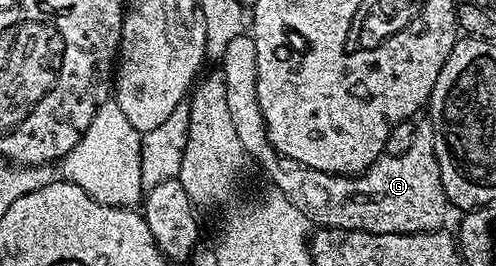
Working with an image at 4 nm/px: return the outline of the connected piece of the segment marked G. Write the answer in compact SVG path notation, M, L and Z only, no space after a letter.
M243 33L234 40L228 42L228 46L224 48L224 54L220 59L220 73L222 75L222 83L224 88L228 92L228 109L232 116L232 124L236 127L236 133L240 136L240 144L246 149L247 155L251 159L254 158L262 165L264 173L270 177L269 185L273 189L279 190L286 194L286 199L292 204L296 204L296 208L300 208L300 212L304 212L304 216L308 216L311 223L317 224L322 228L329 228L331 230L363 230L369 234L429 234L431 232L438 232L443 229L442 221L446 218L446 210L448 211L448 203L446 200L446 193L444 192L444 184L440 180L440 164L436 160L436 148L434 147L434 133L432 132L432 124L428 120L419 121L414 127L414 139L412 145L408 148L408 152L400 152L400 156L392 156L386 154L383 157L378 158L368 167L362 174L329 174L328 172L320 172L316 168L311 166L305 166L300 164L296 160L291 158L285 158L283 154L278 153L275 150L274 145L270 142L270 137L266 131L266 125L264 124L264 116L260 112L260 104L256 100L256 44L253 37L249 33Z

